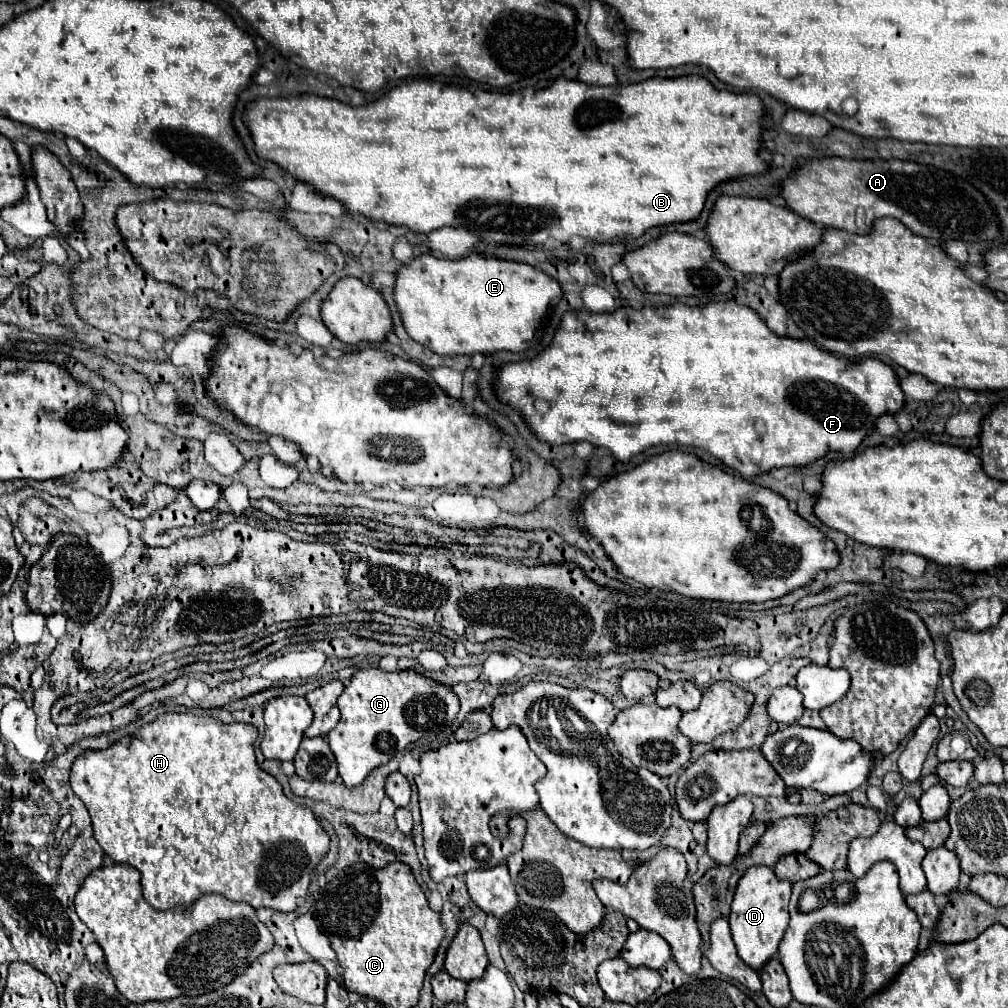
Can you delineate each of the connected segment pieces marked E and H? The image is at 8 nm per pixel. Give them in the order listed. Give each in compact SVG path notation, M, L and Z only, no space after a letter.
M430 253L420 255L400 269L394 289L394 299L408 335L438 355L524 351L550 305L556 305L562 295L560 283L542 269L482 253L472 253L464 259L438 259Z
M164 713L158 715L152 723L142 725L138 731L132 735L122 737L120 741L108 745L106 749L88 749L80 753L74 763L72 763L72 773L70 773L70 785L74 793L80 797L80 801L86 805L90 817L92 817L92 827L94 827L94 839L98 845L104 849L104 853L114 861L114 863L126 863L132 865L140 871L140 885L144 899L154 907L154 909L172 909L176 905L192 905L202 893L216 893L222 895L230 901L244 901L252 905L254 909L258 907L270 907L274 911L294 911L298 903L304 899L310 883L310 875L314 873L318 861L322 855L328 853L328 835L316 821L314 813L310 807L296 803L288 799L280 787L280 783L262 771L256 763L254 757L254 741L256 741L256 727L248 723L222 723L220 719L212 717L200 717L194 713Z

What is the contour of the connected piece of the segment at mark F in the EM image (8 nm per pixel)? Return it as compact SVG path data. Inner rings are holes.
M712 303L704 307L688 307L688 305L674 305L674 307L620 307L612 313L590 313L590 311L572 311L566 313L560 329L554 335L552 345L542 351L538 357L530 361L520 361L520 363L508 363L498 371L496 377L496 395L504 401L516 407L526 423L532 427L534 435L540 441L546 441L550 445L564 445L564 443L578 443L578 441L588 441L596 447L608 449L618 461L628 463L634 455L646 451L652 445L690 445L690 447L700 447L708 453L712 453L716 459L722 463L734 467L740 471L744 477L756 477L764 475L770 469L776 467L804 467L820 457L824 457L828 451L838 451L838 453L852 453L864 437L874 429L876 419L886 415L886 413L898 413L904 407L904 393L900 389L900 381L894 373L894 369L880 359L868 357L862 361L848 361L840 359L828 351L818 349L810 341L800 341L792 337L778 337L774 331L768 329L768 325L758 317L756 311L750 307L742 307L736 303ZM762 419L766 425L764 435L760 435L754 429L754 423Z

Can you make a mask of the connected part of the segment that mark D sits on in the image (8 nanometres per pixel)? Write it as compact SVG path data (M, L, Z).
M764 865L750 867L738 881L728 921L740 959L756 971L760 971L776 955L780 939L788 927L790 889L792 885L788 881L780 881L772 867Z

